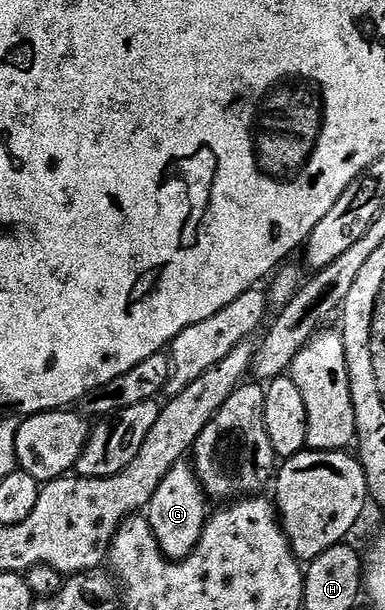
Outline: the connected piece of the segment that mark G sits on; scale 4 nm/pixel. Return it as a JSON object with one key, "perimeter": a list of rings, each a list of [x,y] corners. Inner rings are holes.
{"perimeter":[[[188,459],[175,462],[175,466],[167,470],[167,478],[159,482],[159,490],[155,490],[147,509],[147,519],[153,536],[167,559],[186,560],[193,553],[205,529],[205,504],[207,505],[207,497],[201,489],[197,471],[193,469],[192,463]]]}

